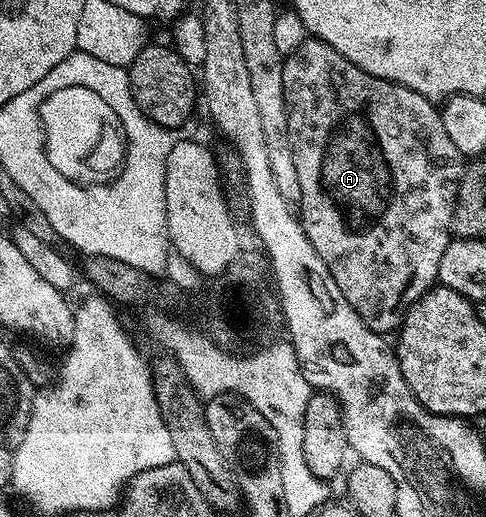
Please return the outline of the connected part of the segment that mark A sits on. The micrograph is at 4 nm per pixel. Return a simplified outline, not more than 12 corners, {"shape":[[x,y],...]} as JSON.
{"shape":[[285,54],[300,220],[393,334],[437,282],[464,155],[431,98]]}

